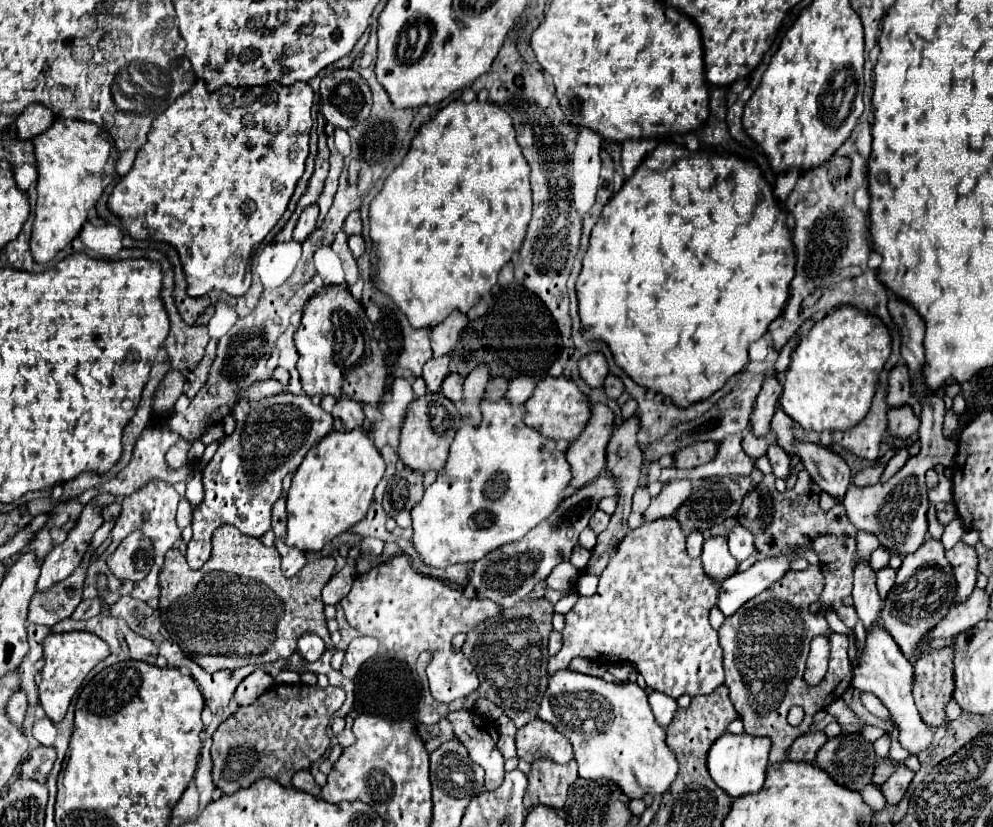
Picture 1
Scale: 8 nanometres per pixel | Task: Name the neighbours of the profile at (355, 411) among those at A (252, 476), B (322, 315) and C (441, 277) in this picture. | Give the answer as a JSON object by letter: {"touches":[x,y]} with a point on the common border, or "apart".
{"A":{"touches":[333,420]},"B":{"touches":[351,398]},"C":"apart"}

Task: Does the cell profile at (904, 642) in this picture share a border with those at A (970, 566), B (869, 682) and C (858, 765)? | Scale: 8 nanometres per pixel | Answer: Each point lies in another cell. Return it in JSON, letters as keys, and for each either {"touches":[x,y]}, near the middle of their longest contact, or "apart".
{"A":{"touches":[954,574]},"B":{"touches":[893,639]},"C":"apart"}

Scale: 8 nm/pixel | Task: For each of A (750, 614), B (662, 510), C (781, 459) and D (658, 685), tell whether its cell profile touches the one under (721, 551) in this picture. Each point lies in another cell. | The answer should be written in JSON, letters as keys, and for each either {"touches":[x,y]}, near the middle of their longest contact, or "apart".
{"A":"apart","B":"apart","C":"apart","D":{"touches":[706,572]}}

